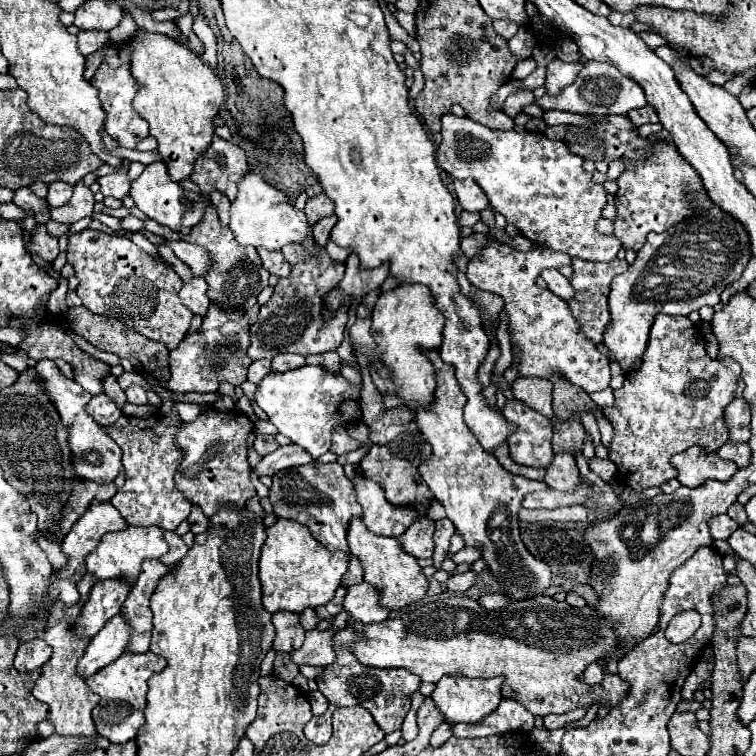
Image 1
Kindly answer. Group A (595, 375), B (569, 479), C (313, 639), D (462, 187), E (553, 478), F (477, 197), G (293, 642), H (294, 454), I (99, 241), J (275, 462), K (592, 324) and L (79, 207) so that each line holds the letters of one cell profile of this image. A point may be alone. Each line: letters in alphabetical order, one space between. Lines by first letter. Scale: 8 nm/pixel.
A
B E
C
D F
G
H J
I
K
L

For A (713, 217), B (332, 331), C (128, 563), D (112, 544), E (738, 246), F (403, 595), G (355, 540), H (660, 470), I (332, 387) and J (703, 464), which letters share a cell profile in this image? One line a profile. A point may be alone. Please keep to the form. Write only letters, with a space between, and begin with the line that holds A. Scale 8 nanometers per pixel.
A E
B
C D
F G
H
I
J

